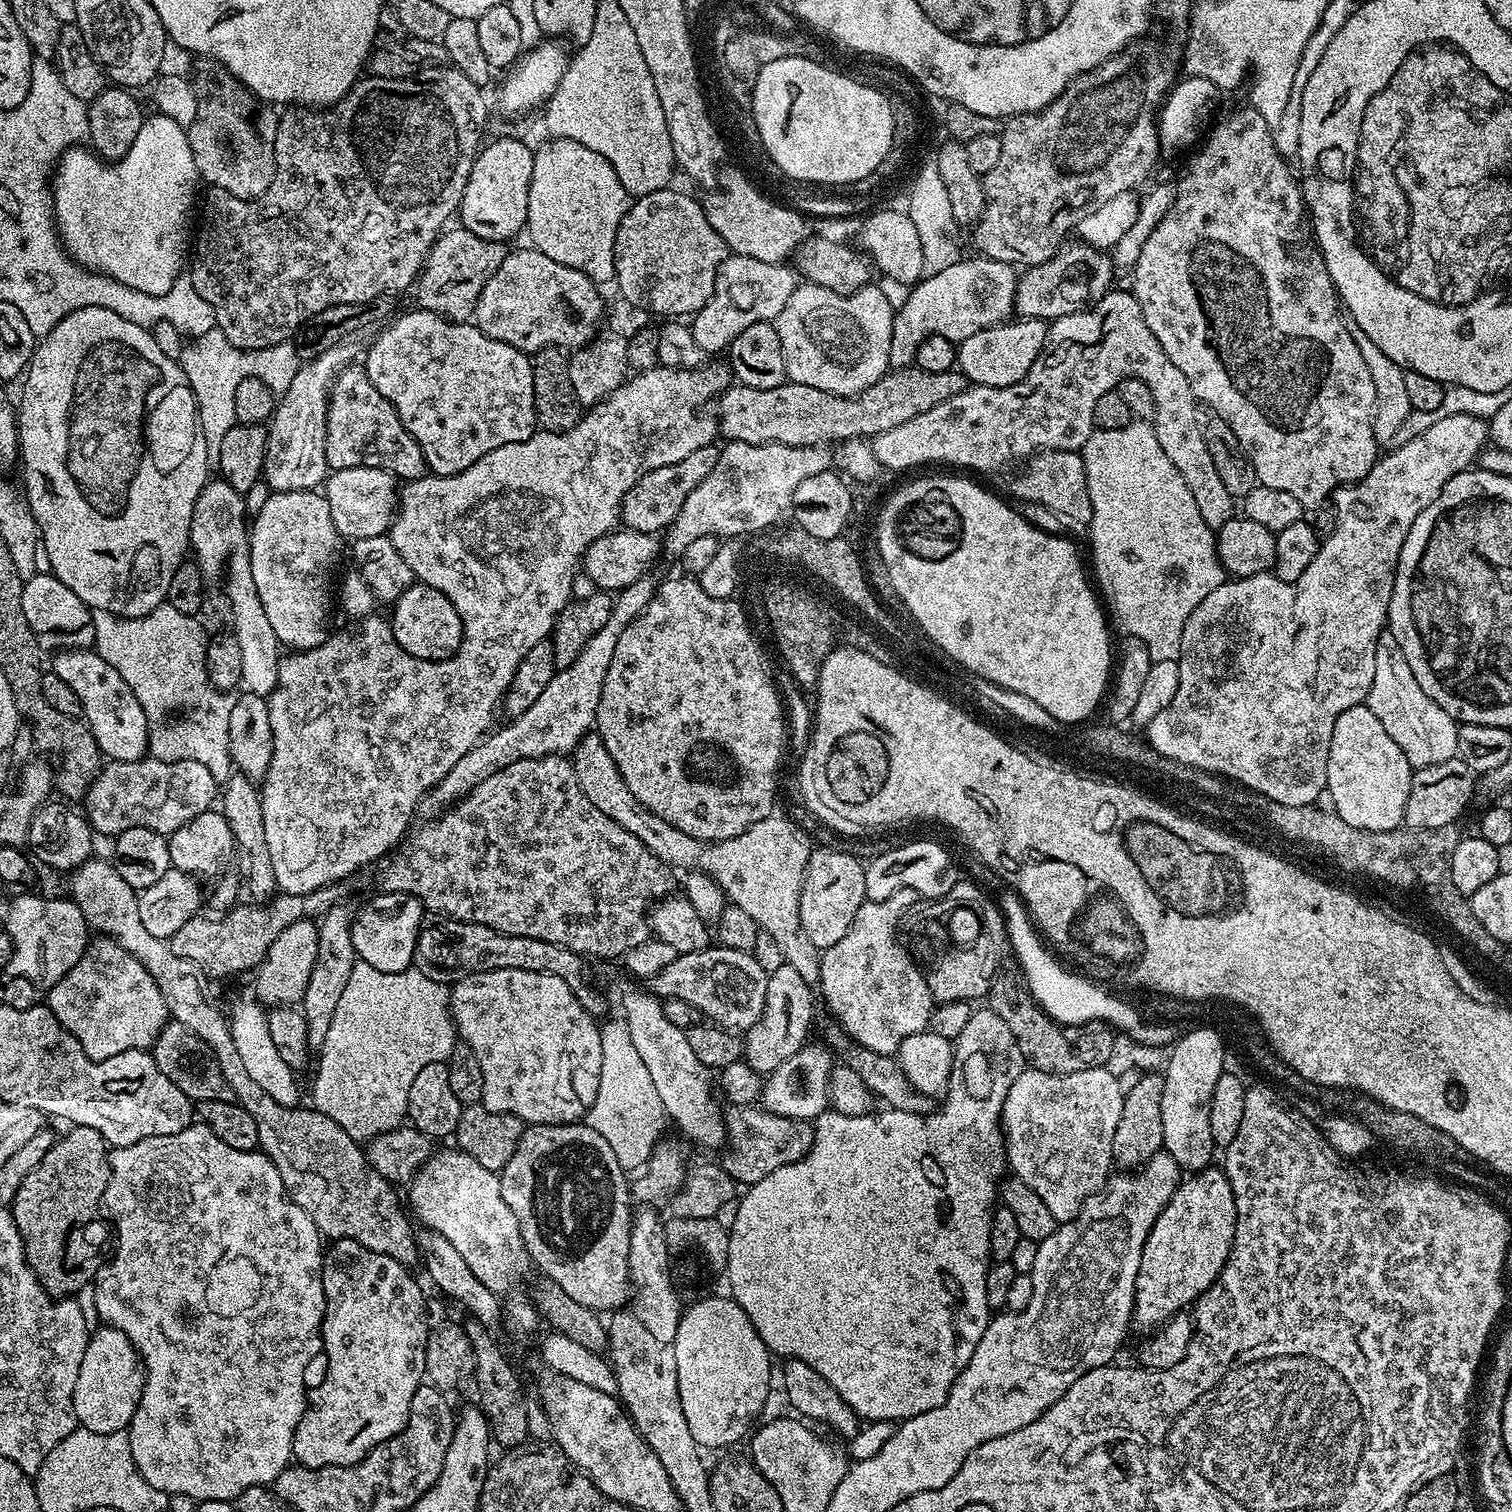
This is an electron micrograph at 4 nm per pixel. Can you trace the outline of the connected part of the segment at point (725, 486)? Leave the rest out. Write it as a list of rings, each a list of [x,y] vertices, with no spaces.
[[[733,440],[725,443],[720,448],[720,457],[714,466],[714,470],[710,470],[710,474],[706,474],[706,478],[702,478],[702,482],[698,482],[698,486],[690,492],[690,498],[686,498],[686,502],[682,504],[682,510],[678,510],[678,518],[674,518],[674,522],[669,524],[666,529],[666,537],[668,536],[668,544],[666,540],[666,548],[675,554],[684,552],[690,542],[697,541],[698,538],[703,538],[706,535],[712,535],[717,538],[744,538],[747,532],[760,532],[763,528],[768,528],[780,515],[787,513],[792,506],[792,495],[794,490],[798,490],[798,486],[805,478],[810,478],[814,474],[822,474],[829,471],[834,464],[834,452],[828,446],[821,446],[819,444],[807,444],[806,446],[790,446],[789,444],[751,444],[750,442]]]

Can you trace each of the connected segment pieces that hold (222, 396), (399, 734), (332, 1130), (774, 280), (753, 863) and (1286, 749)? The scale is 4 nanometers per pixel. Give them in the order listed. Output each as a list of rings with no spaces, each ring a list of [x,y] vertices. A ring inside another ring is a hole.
[[[215,327],[206,334],[195,337],[185,347],[182,367],[200,410],[200,425],[206,438],[206,458],[209,465],[216,466],[220,462],[222,438],[226,438],[226,430],[230,430],[236,423],[234,390],[238,390],[238,382],[242,382],[242,378],[247,376],[257,376],[266,381],[273,390],[286,389],[290,382],[294,382],[294,374],[298,374],[302,367],[302,357],[297,345],[292,342],[255,350],[235,348],[226,338],[226,334]]]
[[[708,362],[703,367],[693,369],[655,366],[644,371],[637,371],[634,375],[636,376],[630,377],[625,384],[618,385],[605,400],[603,397],[595,406],[589,407],[581,415],[579,422],[570,430],[565,432],[537,431],[529,440],[498,446],[494,450],[490,450],[490,454],[486,454],[481,460],[474,462],[458,474],[453,476],[425,474],[420,479],[411,481],[405,487],[408,489],[404,492],[404,509],[401,512],[399,509],[398,515],[390,525],[390,539],[392,545],[398,550],[398,554],[402,554],[402,558],[406,558],[406,562],[412,568],[413,577],[422,578],[423,583],[436,588],[442,594],[446,594],[450,598],[454,610],[458,610],[464,623],[464,641],[450,659],[427,660],[425,664],[416,664],[418,658],[413,658],[413,660],[408,660],[408,664],[396,664],[396,656],[388,656],[388,648],[384,648],[384,644],[372,644],[372,636],[360,636],[360,640],[356,640],[352,634],[329,635],[318,646],[289,651],[281,659],[278,666],[278,684],[271,696],[267,697],[268,709],[270,710],[270,730],[274,734],[274,750],[270,758],[270,766],[262,781],[262,791],[259,793],[266,830],[266,843],[270,848],[270,859],[273,862],[274,874],[276,875],[276,887],[280,892],[310,894],[310,890],[318,890],[327,884],[355,877],[355,872],[363,864],[368,864],[371,860],[376,859],[379,861],[393,851],[394,845],[397,845],[405,833],[409,831],[408,822],[412,815],[414,817],[417,815],[420,799],[427,796],[436,787],[438,781],[446,778],[446,774],[452,769],[454,762],[458,762],[458,758],[465,756],[475,744],[480,743],[485,733],[493,727],[492,715],[495,714],[496,708],[498,712],[501,707],[504,693],[508,691],[510,682],[514,678],[514,670],[518,670],[518,662],[522,662],[526,650],[530,650],[530,646],[538,646],[538,642],[549,639],[552,629],[556,626],[557,616],[574,596],[572,583],[576,580],[576,572],[578,576],[582,568],[582,558],[574,558],[574,556],[583,557],[589,544],[617,527],[620,520],[620,504],[624,500],[624,495],[632,489],[634,482],[642,473],[658,470],[658,466],[682,462],[682,458],[686,458],[686,454],[694,454],[694,450],[711,444],[717,439],[715,437],[718,436],[717,417],[715,415],[703,416],[702,413],[696,412],[696,408],[702,407],[707,400],[713,399],[712,401],[715,401],[721,393],[730,387],[730,368],[727,363],[711,364]],[[502,487],[532,488],[533,491],[537,491],[543,496],[554,498],[562,510],[560,522],[571,546],[570,551],[566,552],[562,558],[556,558],[558,554],[552,554],[552,558],[548,558],[548,560],[544,558],[544,562],[538,566],[536,578],[532,578],[528,592],[518,596],[518,598],[510,598],[506,594],[506,590],[502,590],[502,586],[496,584],[498,576],[494,572],[486,572],[486,568],[480,568],[480,564],[488,564],[488,544],[496,544],[496,540],[500,540],[500,504],[504,504],[504,500],[496,500],[495,490]]]
[[[89,858],[71,873],[71,900],[82,910],[89,929],[96,931],[97,928],[100,931],[97,933],[107,934],[146,966],[164,996],[171,1019],[189,1028],[212,1049],[224,1083],[236,1103],[258,1122],[259,1151],[278,1170],[291,1200],[310,1214],[314,1226],[325,1237],[332,1236],[328,1238],[333,1241],[353,1240],[371,1252],[386,1254],[405,1266],[411,1265],[411,1260],[418,1256],[418,1240],[414,1232],[412,1236],[413,1221],[406,1212],[404,1217],[400,1209],[397,1189],[369,1166],[365,1149],[352,1140],[338,1122],[311,1107],[287,1108],[274,1102],[274,1098],[246,1074],[246,1066],[242,1066],[242,1058],[238,1058],[238,1046],[234,1046],[229,1021],[225,1017],[223,1020],[219,1010],[212,1008],[204,993],[205,981],[192,980],[191,962],[178,958],[172,953],[169,941],[154,938],[154,934],[149,934],[146,926],[142,926],[142,918],[138,918],[137,889],[131,888],[126,878],[118,874],[115,863],[96,859]]]
[[[729,254],[716,271],[714,294],[694,313],[690,327],[694,334],[694,342],[702,346],[706,354],[723,353],[746,330],[746,326],[754,326],[754,322],[775,321],[776,315],[790,302],[790,294],[798,286],[798,273],[795,267],[787,263],[771,264],[758,262],[758,258]]]
[[[588,731],[572,749],[570,759],[582,794],[586,794],[586,798],[590,798],[590,802],[594,802],[594,806],[606,814],[606,818],[614,818],[618,826],[630,830],[634,838],[638,838],[659,860],[673,869],[699,869],[708,873],[724,891],[727,903],[746,910],[760,931],[768,932],[778,942],[785,963],[792,966],[808,986],[814,988],[819,985],[820,949],[806,938],[798,914],[801,883],[812,849],[811,835],[799,823],[773,814],[762,818],[762,822],[754,822],[754,826],[729,840],[711,844],[701,842],[690,834],[682,834],[678,826],[670,826],[670,822],[658,818],[658,814],[634,798],[614,758],[610,758],[610,750],[606,750],[606,742],[602,742],[599,732]]]
[[[1450,414],[1442,418],[1442,422],[1434,422],[1430,430],[1422,430],[1410,442],[1393,447],[1389,456],[1381,455],[1371,470],[1367,472],[1364,479],[1345,487],[1339,493],[1340,512],[1344,517],[1340,525],[1333,530],[1321,543],[1318,554],[1302,578],[1287,584],[1278,579],[1275,574],[1263,572],[1257,576],[1242,576],[1239,578],[1228,578],[1218,590],[1210,590],[1206,598],[1186,618],[1186,626],[1182,630],[1180,639],[1180,677],[1178,678],[1178,691],[1170,701],[1170,706],[1158,714],[1146,725],[1146,740],[1161,756],[1174,759],[1178,763],[1185,764],[1198,771],[1208,771],[1214,775],[1223,776],[1228,781],[1235,781],[1244,788],[1256,792],[1259,796],[1265,796],[1274,802],[1280,802],[1285,806],[1315,805],[1325,795],[1328,787],[1328,759],[1330,758],[1330,738],[1334,738],[1334,722],[1346,710],[1354,706],[1364,704],[1370,694],[1370,686],[1374,682],[1374,658],[1376,647],[1381,632],[1385,631],[1388,622],[1388,607],[1394,590],[1394,578],[1396,577],[1396,563],[1402,554],[1402,546],[1406,542],[1406,534],[1410,534],[1410,526],[1414,526],[1414,518],[1438,498],[1438,494],[1460,472],[1469,471],[1477,463],[1478,457],[1489,443],[1488,433],[1489,421],[1479,416],[1470,414]]]

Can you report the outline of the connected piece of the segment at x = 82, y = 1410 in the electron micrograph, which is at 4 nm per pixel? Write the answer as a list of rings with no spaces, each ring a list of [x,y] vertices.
[[[100,1326],[97,1332],[95,1329],[88,1337],[86,1354],[82,1354],[82,1366],[78,1366],[78,1382],[74,1382],[72,1405],[77,1425],[94,1434],[125,1431],[132,1422],[134,1410],[140,1405],[143,1389],[144,1370],[140,1363],[140,1355],[137,1354],[133,1344],[125,1338],[123,1332],[118,1332],[115,1328]]]

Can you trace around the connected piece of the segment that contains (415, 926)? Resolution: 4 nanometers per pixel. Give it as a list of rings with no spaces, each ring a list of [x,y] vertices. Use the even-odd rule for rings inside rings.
[[[380,892],[369,904],[355,913],[352,922],[352,941],[357,957],[363,963],[383,972],[409,971],[416,955],[416,939],[425,919],[426,909],[418,898],[401,892]]]

